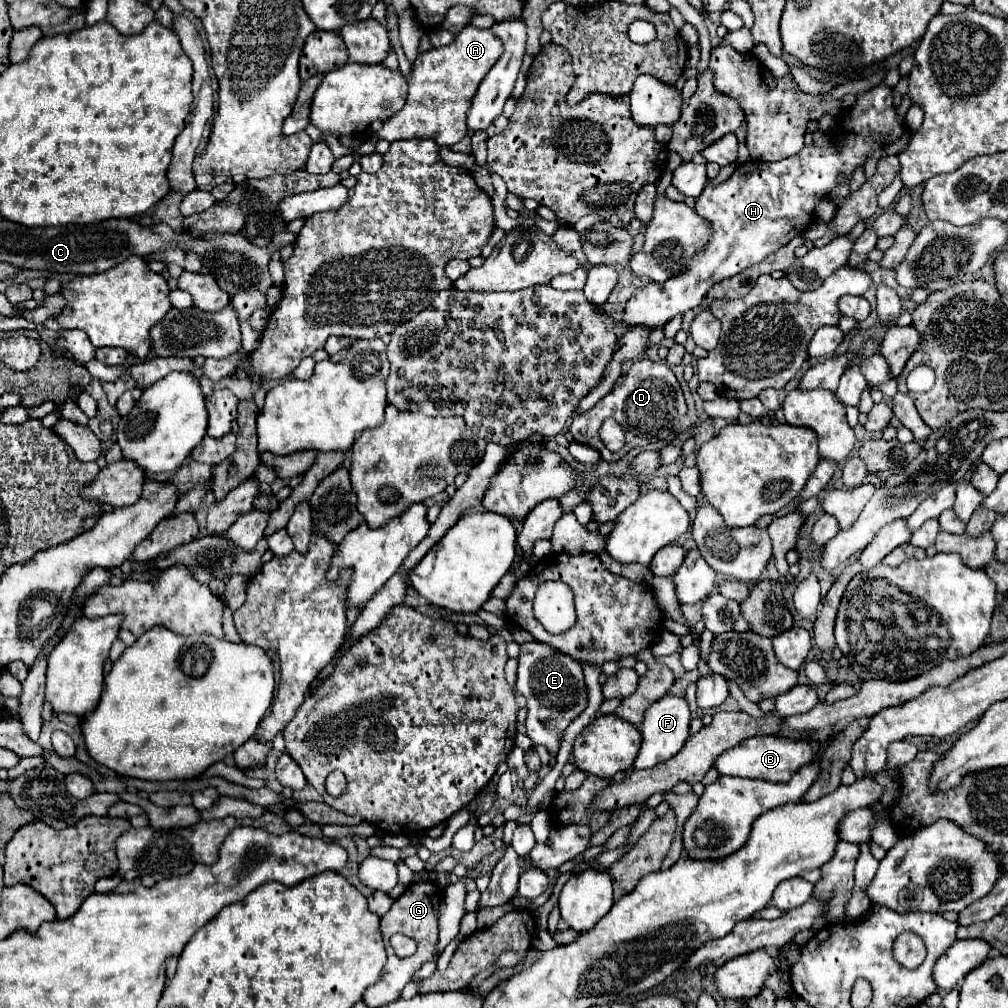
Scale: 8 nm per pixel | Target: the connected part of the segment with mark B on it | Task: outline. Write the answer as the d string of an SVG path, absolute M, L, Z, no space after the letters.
M753 736L747 738L745 742L725 750L717 760L715 768L719 774L729 774L729 776L745 776L745 778L759 778L767 782L789 782L789 778L803 766L811 764L813 760L813 748L809 742L803 740L791 740L783 736Z

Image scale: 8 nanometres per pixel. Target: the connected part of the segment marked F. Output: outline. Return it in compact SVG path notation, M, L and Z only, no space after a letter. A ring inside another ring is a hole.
M667 694L659 702L651 704L651 708L645 712L645 718L641 724L643 742L641 742L641 750L635 758L633 768L645 770L645 768L651 768L655 764L661 764L661 762L673 758L683 748L683 742L687 742L687 738L689 738L689 722L691 722L691 712L689 712L689 706L683 696Z

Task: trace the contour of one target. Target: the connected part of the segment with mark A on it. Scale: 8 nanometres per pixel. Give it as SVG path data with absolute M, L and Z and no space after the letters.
M465 26L453 44L443 48L431 48L419 54L413 62L409 76L409 96L405 106L393 114L383 128L377 132L379 138L387 142L409 140L409 138L431 138L437 146L453 146L467 134L467 108L479 82L485 78L487 70L503 54L503 44L489 30L479 30L475 26Z

